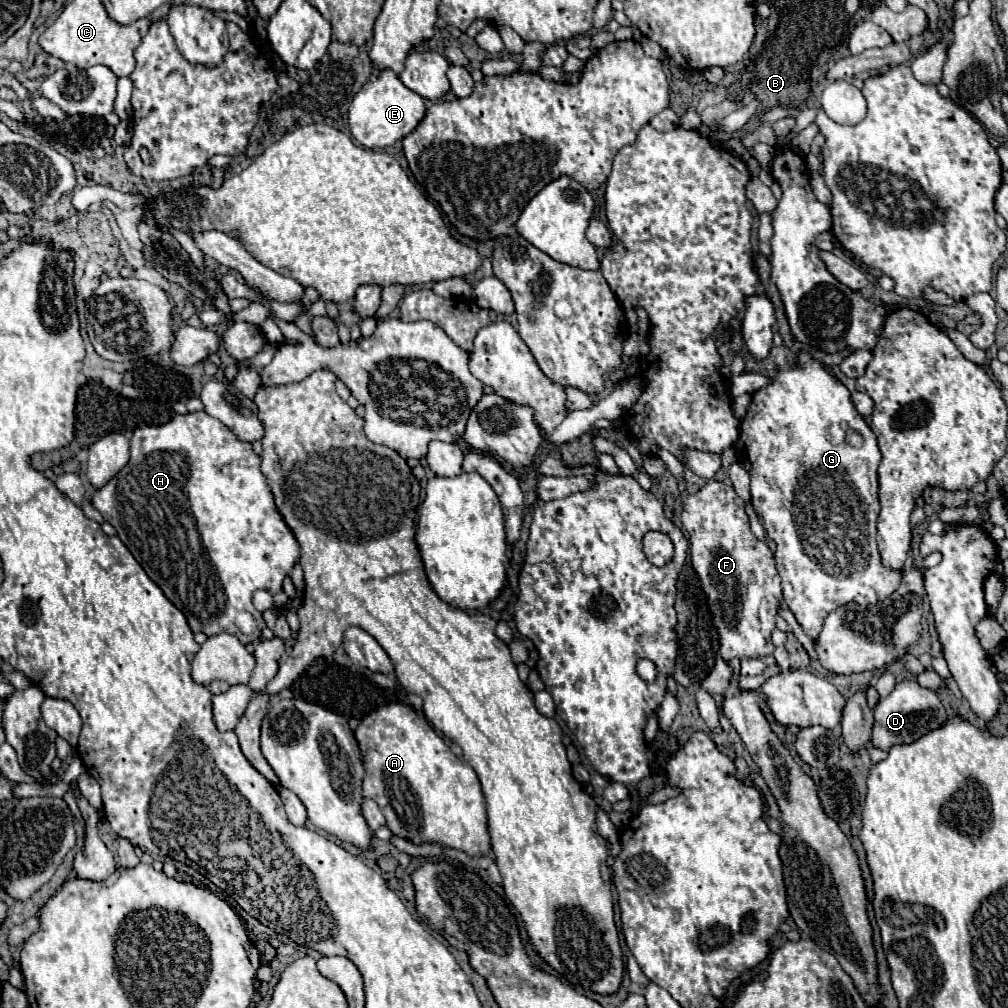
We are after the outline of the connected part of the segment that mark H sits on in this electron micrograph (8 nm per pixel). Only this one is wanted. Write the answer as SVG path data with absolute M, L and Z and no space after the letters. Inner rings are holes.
M206 411L200 413L188 413L188 415L174 415L168 423L164 425L150 425L150 427L140 427L134 431L132 441L130 441L130 461L126 463L126 467L114 477L110 479L102 489L94 491L92 497L92 505L102 513L102 517L118 531L120 541L130 549L130 553L134 555L134 559L142 565L142 569L146 571L146 575L162 589L162 593L184 613L184 617L188 619L188 625L194 633L202 631L208 637L218 635L218 633L232 633L236 635L244 645L248 643L256 643L260 639L262 629L266 627L262 613L254 609L252 605L252 595L258 589L266 589L270 595L282 591L282 581L290 575L292 567L298 563L300 559L300 545L296 543L292 531L288 529L288 525L284 523L282 515L278 513L274 499L272 499L272 491L268 491L266 479L260 471L260 457L252 451L250 443L238 441L236 435L232 435L232 431L228 431L218 419L212 419ZM240 611L250 611L254 615L254 619L258 621L258 631L254 631L252 635L244 635L238 631L238 627L234 625L234 619Z

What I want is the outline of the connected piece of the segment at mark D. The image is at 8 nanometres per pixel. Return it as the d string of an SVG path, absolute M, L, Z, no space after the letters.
M916 679L900 681L894 691L880 699L874 709L874 729L872 729L872 745L890 751L894 745L910 745L918 741L922 735L942 727L948 721L948 713L938 697L938 691L920 687Z

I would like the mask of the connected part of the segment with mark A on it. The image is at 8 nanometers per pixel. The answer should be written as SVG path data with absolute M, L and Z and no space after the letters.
M388 703L376 713L362 719L356 729L356 737L366 753L364 769L366 779L362 785L364 797L378 803L378 807L386 815L388 829L402 839L412 843L440 843L458 851L468 853L470 857L482 857L490 851L490 835L488 835L488 817L486 803L480 789L480 781L470 765L458 759L444 739L430 727L426 717L418 717L410 705Z

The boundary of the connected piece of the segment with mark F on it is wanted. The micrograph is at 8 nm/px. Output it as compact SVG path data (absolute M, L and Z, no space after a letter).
M710 479L706 483L706 487L702 487L698 493L694 495L684 495L682 497L684 501L684 511L682 511L682 527L686 529L688 533L688 539L690 539L690 553L692 553L692 565L696 567L696 573L700 575L700 585L704 587L704 593L708 595L708 605L712 607L712 617L714 617L714 623L716 623L716 629L720 631L720 657L724 661L730 661L730 659L744 659L744 657L766 657L766 655L772 655L774 653L774 645L772 645L772 631L776 627L776 609L778 605L782 603L782 587L780 587L780 575L776 571L776 565L774 565L774 555L772 551L768 549L766 543L758 541L754 537L754 533L750 531L750 521L748 521L748 515L744 511L744 501L736 495L734 487L732 485L726 485L722 481L716 481L716 479Z

